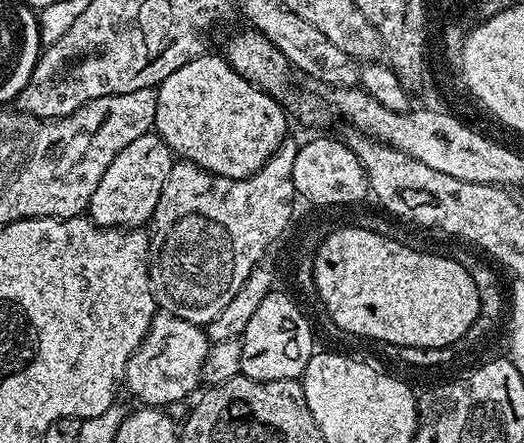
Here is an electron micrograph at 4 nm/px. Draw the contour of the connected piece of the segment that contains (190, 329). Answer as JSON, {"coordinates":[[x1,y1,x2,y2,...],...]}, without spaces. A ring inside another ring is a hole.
{"coordinates":[[164,311,158,312,143,343,127,363,124,388,145,407,170,407,188,393,196,394,197,384,200,386,203,381,201,372,210,344,202,326]]}

